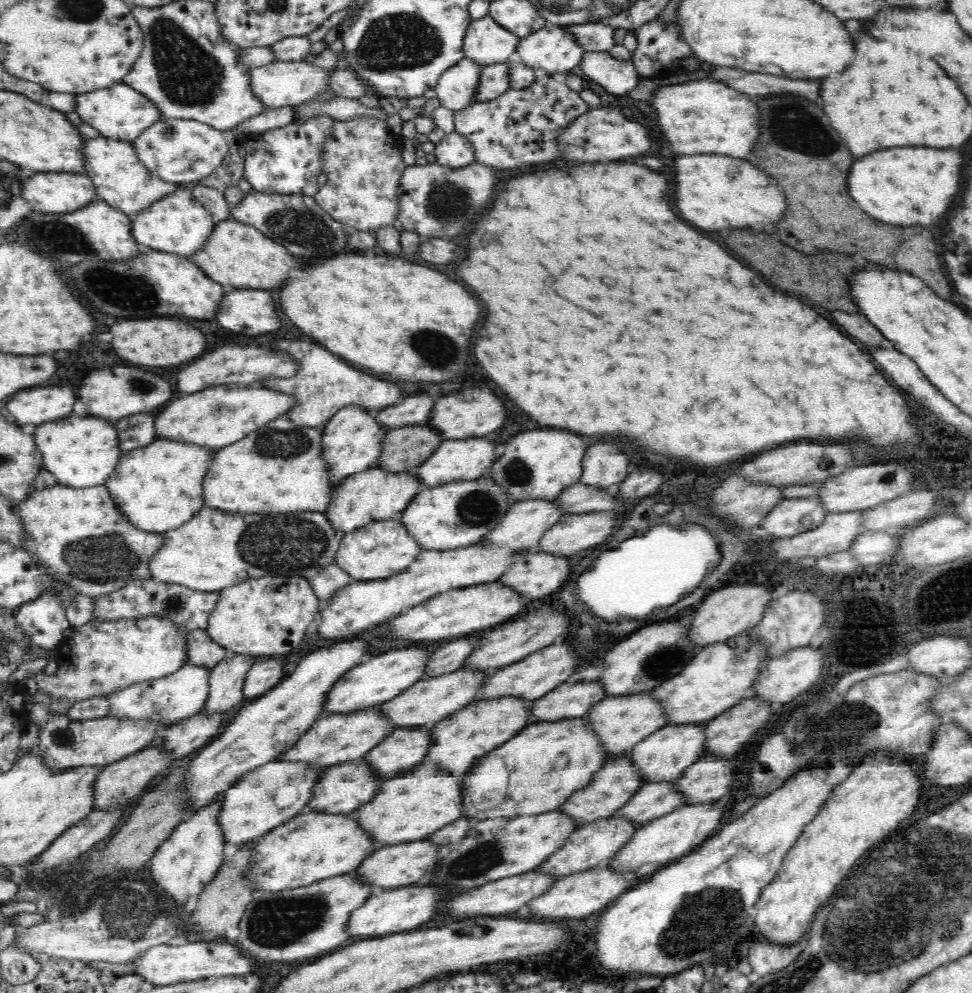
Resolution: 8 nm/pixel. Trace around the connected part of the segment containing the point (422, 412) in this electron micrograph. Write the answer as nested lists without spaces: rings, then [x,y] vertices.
[[[424,394],[403,395],[398,404],[375,413],[374,419],[380,427],[388,431],[426,424],[426,418],[433,403],[434,400]]]

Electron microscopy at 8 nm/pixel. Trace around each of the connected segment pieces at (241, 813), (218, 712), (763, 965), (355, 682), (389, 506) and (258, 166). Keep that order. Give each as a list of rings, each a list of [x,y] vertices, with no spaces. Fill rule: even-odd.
[[[276,761],[246,773],[222,794],[215,814],[223,843],[240,847],[252,844],[304,811],[318,774],[319,770],[308,769],[302,765],[283,765]]]
[[[234,655],[228,661],[220,661],[209,670],[209,694],[199,713],[204,717],[221,716],[236,712],[242,704],[246,704],[243,696],[243,683],[246,670],[256,660],[244,655]]]
[[[800,940],[794,946],[766,946],[764,943],[756,943],[749,950],[748,960],[754,972],[765,977],[788,968],[804,948],[806,940]]]
[[[408,646],[382,656],[374,656],[370,660],[362,660],[334,682],[324,695],[324,708],[320,707],[320,713],[326,717],[330,714],[354,714],[389,702],[412,684],[421,681],[422,668],[426,664],[428,654],[429,651],[422,649],[422,646]]]
[[[375,465],[346,477],[341,483],[331,493],[330,504],[323,512],[326,521],[330,522],[330,528],[339,537],[355,533],[370,523],[396,520],[421,489],[414,472],[384,473]]]
[[[321,116],[302,124],[294,122],[281,129],[266,131],[261,139],[246,142],[245,179],[261,193],[315,197],[319,189],[318,148],[326,138],[331,119]]]

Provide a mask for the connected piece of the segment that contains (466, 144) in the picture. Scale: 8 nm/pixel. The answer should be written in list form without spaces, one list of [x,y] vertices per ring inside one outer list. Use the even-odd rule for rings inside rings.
[[[453,131],[435,146],[437,162],[446,166],[468,166],[476,161],[475,144],[461,131]]]

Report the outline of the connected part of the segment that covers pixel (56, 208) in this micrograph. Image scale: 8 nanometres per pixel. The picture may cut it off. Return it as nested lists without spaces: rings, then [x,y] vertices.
[[[34,173],[34,182],[25,186],[22,197],[36,212],[53,216],[80,213],[102,199],[90,177],[72,173]]]

